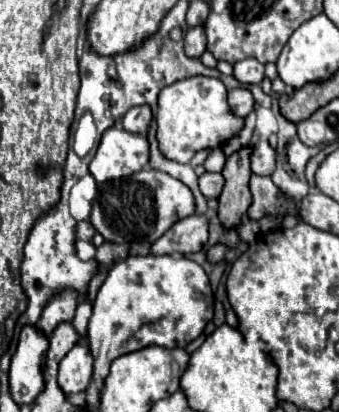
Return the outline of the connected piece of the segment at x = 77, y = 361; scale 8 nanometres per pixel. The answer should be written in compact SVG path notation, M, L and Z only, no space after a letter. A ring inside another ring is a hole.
M75 344L59 362L57 382L65 394L79 394L87 388L93 374L93 356L87 346Z

